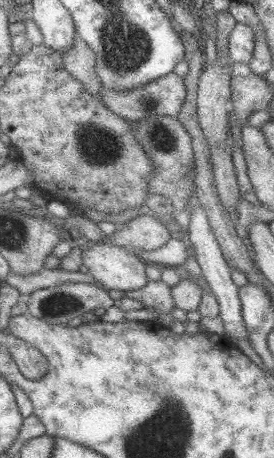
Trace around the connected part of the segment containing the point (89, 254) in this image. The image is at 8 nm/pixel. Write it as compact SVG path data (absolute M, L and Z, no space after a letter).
M102 242L86 243L81 257L88 273L107 290L133 291L148 284L146 263L123 247Z

